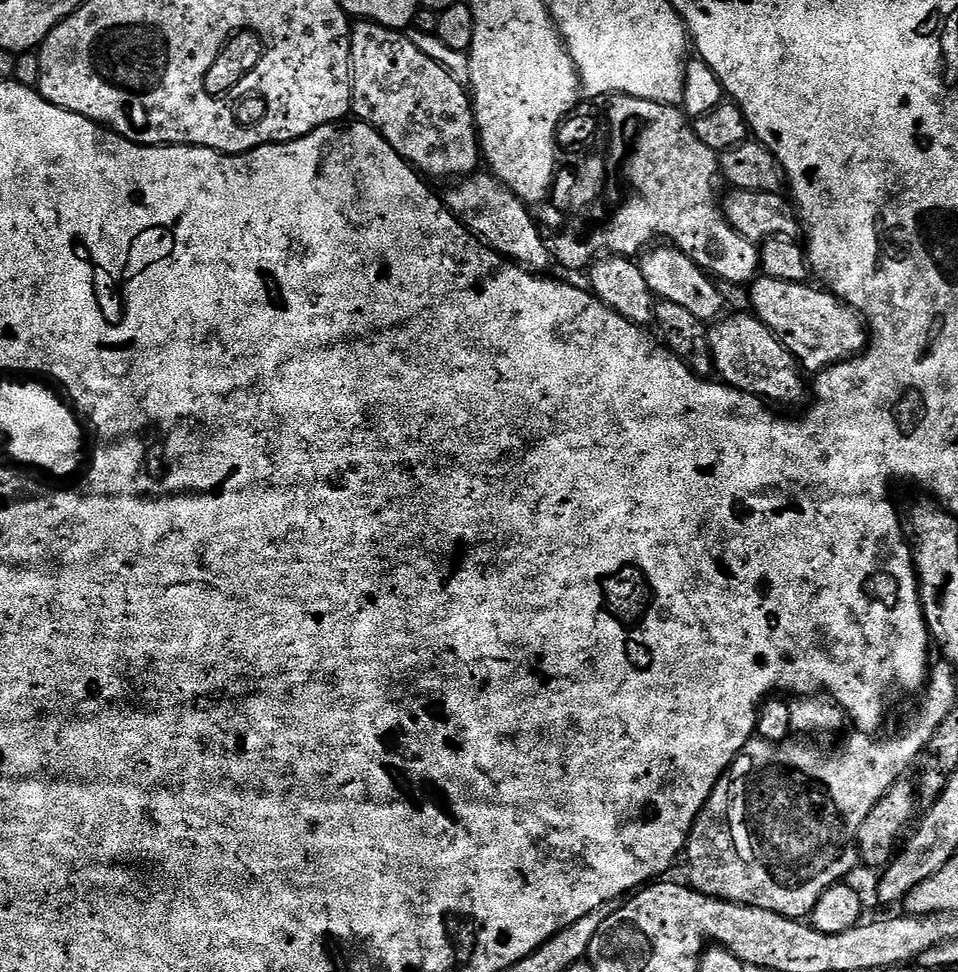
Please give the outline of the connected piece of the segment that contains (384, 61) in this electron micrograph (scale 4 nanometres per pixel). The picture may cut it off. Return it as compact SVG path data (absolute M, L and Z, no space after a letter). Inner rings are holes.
M360 22L352 29L352 112L357 121L369 124L374 131L380 132L382 138L386 138L386 142L390 142L390 146L396 151L398 156L407 160L413 168L419 170L425 177L431 176L456 176L455 178L467 178L477 171L476 168L482 164L482 149L480 147L480 133L476 130L476 114L472 97L459 84L457 77L449 72L447 68L443 68L438 62L434 62L434 58L430 58L426 54L422 54L422 50L418 50L418 46L413 42L411 35L405 34L403 31L387 28L381 24L373 24L371 22Z

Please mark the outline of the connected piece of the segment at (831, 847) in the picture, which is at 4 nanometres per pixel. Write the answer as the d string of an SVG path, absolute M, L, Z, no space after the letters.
M905 729L900 735L894 738L880 738L870 735L862 730L854 732L846 742L846 748L839 754L827 754L826 751L810 744L808 740L789 738L779 742L763 738L749 740L746 747L741 750L734 763L727 772L720 777L716 783L716 789L708 799L708 804L696 819L696 825L692 827L692 833L688 836L688 847L686 849L686 860L692 869L689 870L687 879L691 887L698 892L704 892L707 896L718 897L720 900L732 900L735 904L749 904L755 908L765 908L771 912L777 912L783 916L789 916L791 920L799 920L807 917L816 908L816 903L827 888L832 888L841 883L859 865L862 860L862 853L858 847L862 822L870 818L870 812L878 806L883 797L891 792L893 785L899 783L906 770L913 764L918 754L927 749L928 743L925 740L914 740L914 734Z

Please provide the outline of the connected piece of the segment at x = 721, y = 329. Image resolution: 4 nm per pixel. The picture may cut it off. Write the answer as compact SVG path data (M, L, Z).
M755 314L728 315L713 323L708 333L714 370L718 376L720 374L719 379L731 388L737 388L747 396L758 396L765 402L802 403L805 373L792 351Z

